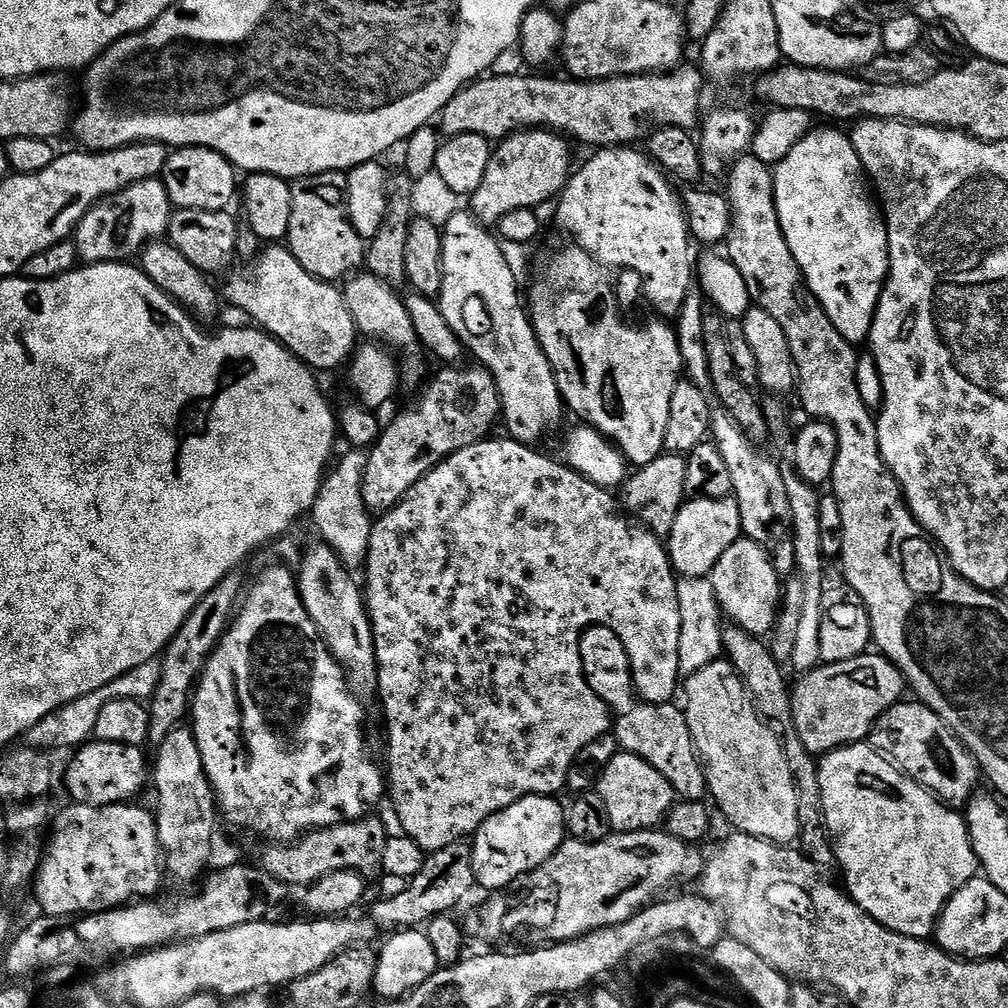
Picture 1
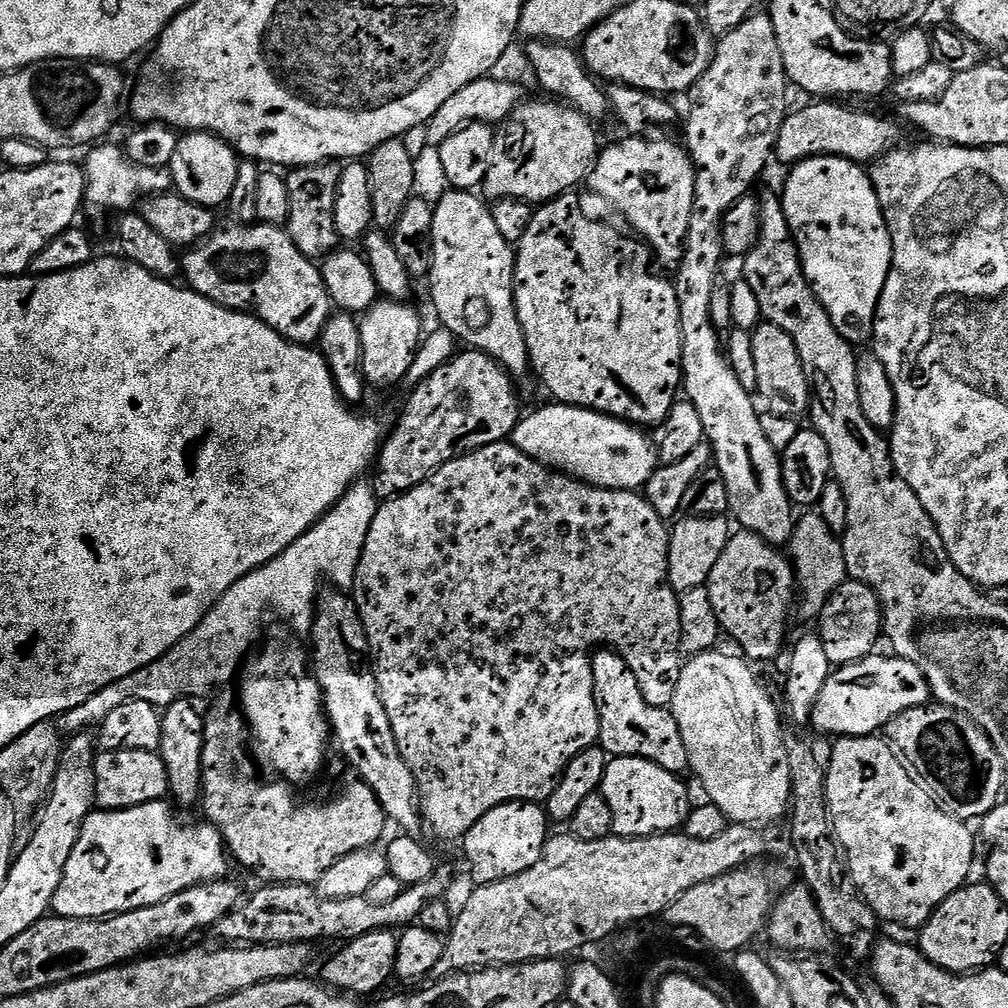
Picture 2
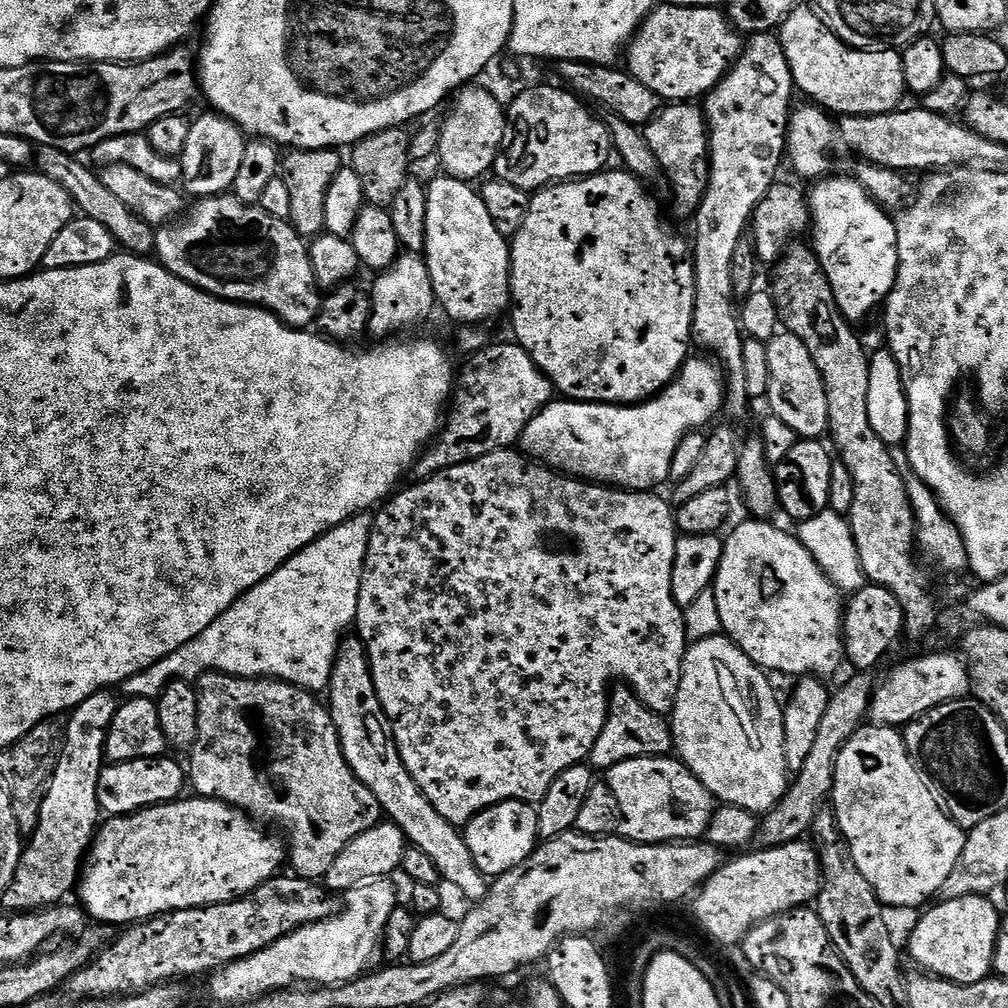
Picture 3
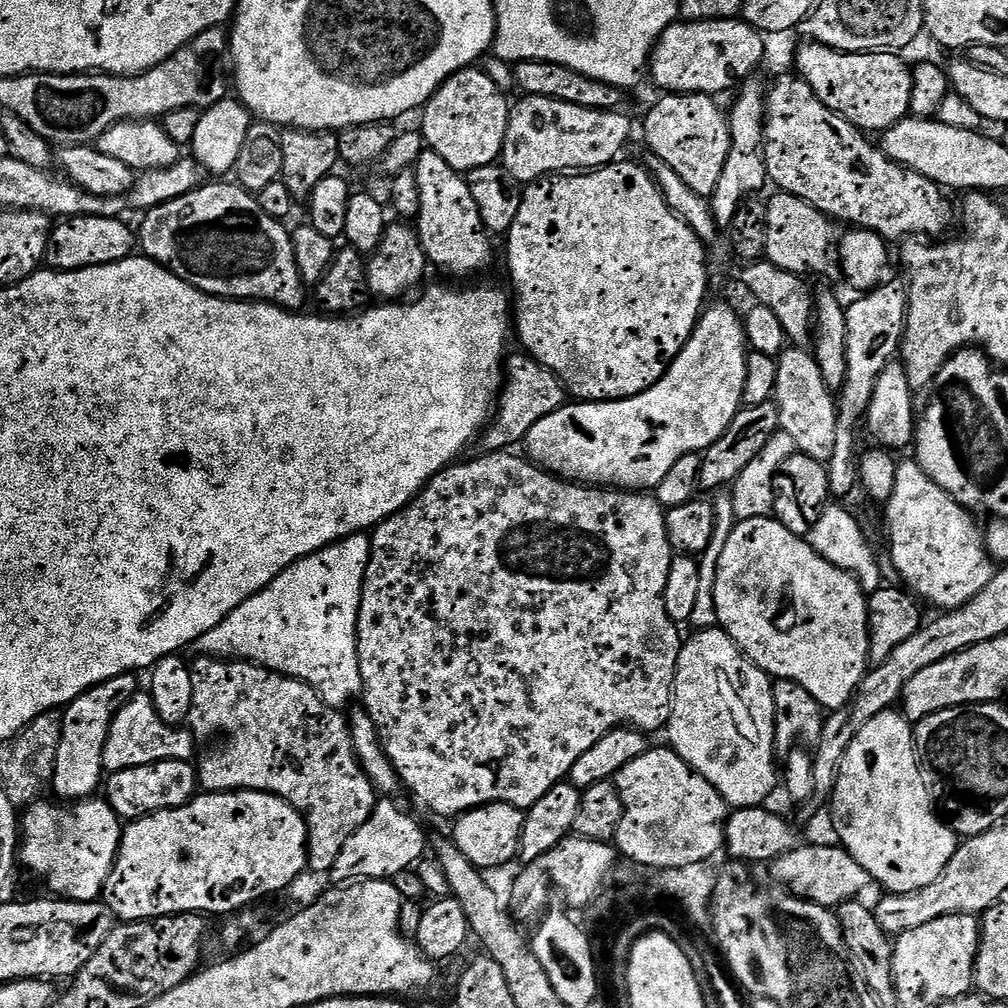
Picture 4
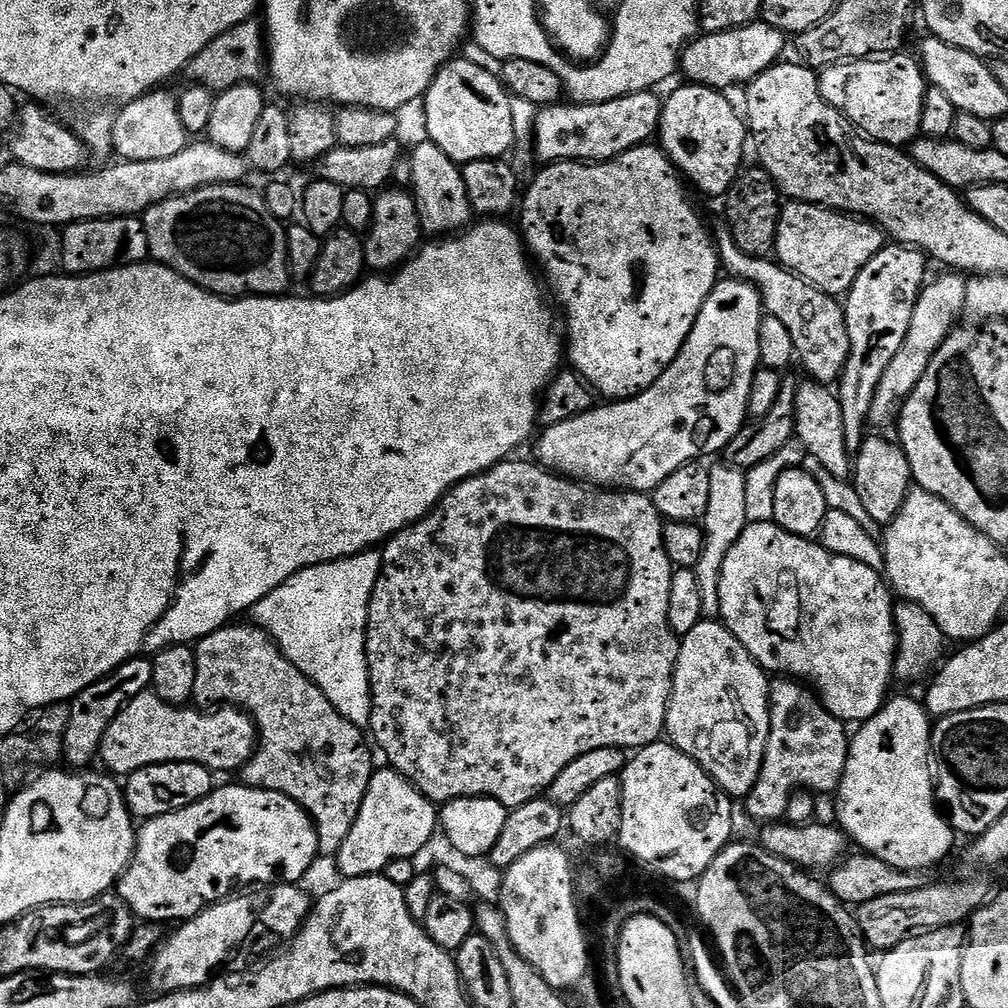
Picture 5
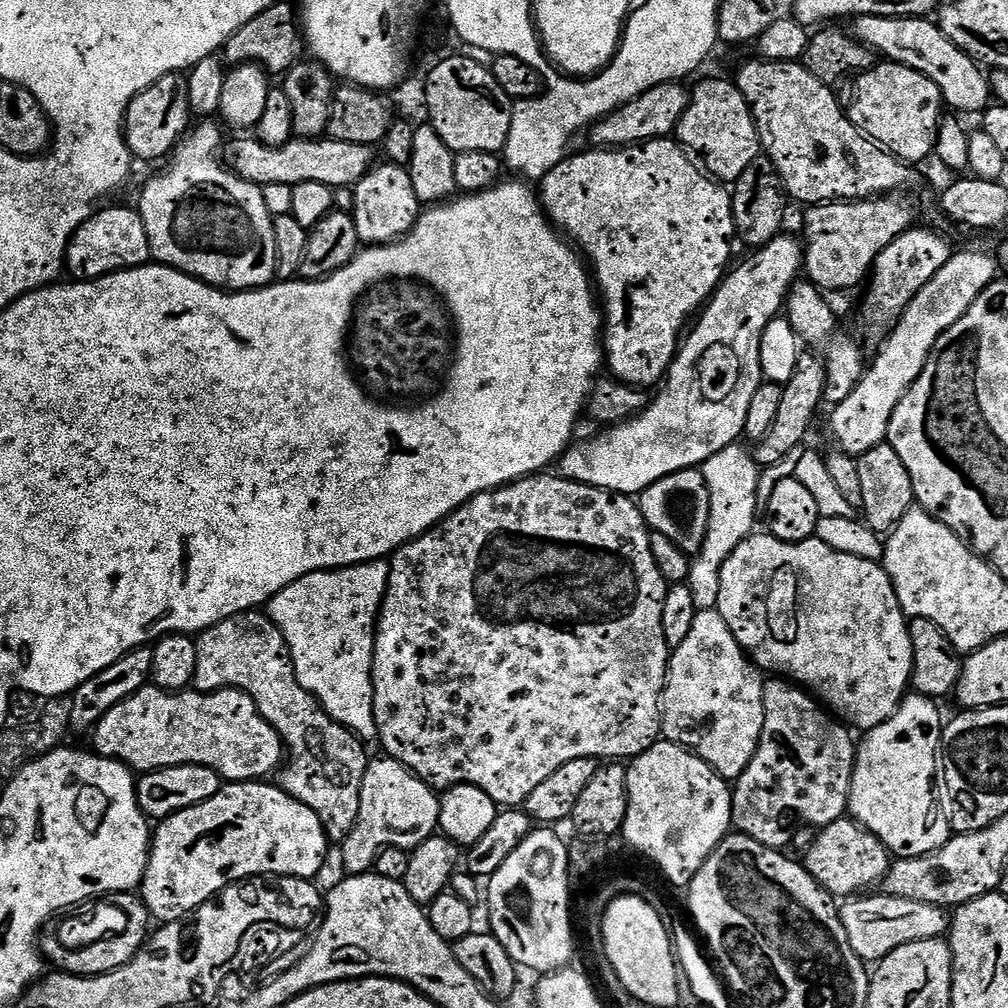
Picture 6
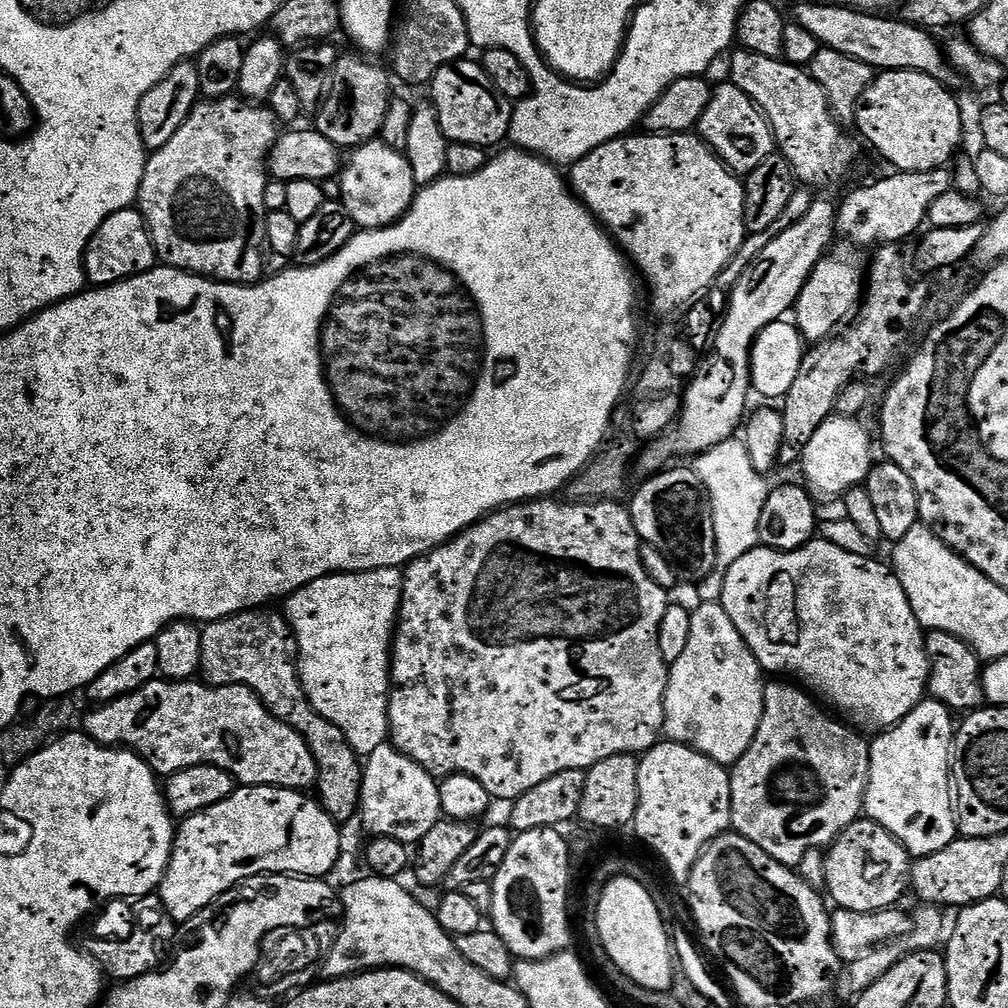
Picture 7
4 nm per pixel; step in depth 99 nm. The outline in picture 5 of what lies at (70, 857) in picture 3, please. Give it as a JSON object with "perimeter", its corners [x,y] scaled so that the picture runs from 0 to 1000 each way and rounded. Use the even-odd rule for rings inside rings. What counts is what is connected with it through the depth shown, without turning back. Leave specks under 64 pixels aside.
{"perimeter":[[[138,650],[117,661],[110,669],[102,671],[97,677],[85,681],[85,685],[81,685],[76,690],[72,690],[67,703],[63,729],[63,757],[75,764],[86,763],[90,759],[87,757],[90,754],[94,755],[99,749],[99,737],[109,716],[113,716],[113,712],[122,704],[124,698],[134,692],[138,687],[148,686],[150,678],[150,654]]]}

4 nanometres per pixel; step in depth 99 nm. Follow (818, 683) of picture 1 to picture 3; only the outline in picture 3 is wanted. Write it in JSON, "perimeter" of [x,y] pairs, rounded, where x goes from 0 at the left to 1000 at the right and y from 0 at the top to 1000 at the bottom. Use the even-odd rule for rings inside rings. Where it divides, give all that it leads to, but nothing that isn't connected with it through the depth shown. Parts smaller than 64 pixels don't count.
{"perimeter":[[[933,647],[930,651],[913,651],[893,659],[878,675],[870,678],[865,688],[863,714],[869,720],[900,720],[915,708],[943,694],[954,694],[961,689],[962,676],[951,650]],[[952,655],[953,660],[952,660]]]}

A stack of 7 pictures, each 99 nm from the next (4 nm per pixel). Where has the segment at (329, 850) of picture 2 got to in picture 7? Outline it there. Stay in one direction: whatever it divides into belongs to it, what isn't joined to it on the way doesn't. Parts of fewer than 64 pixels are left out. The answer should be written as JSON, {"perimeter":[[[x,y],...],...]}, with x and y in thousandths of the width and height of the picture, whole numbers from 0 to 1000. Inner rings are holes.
{"perimeter":[[[251,605],[248,607],[234,607],[219,615],[212,615],[201,620],[198,632],[200,633],[200,653],[198,667],[205,678],[219,683],[225,679],[239,679],[248,683],[252,689],[266,702],[272,712],[284,716],[301,732],[304,740],[308,740],[308,748],[313,753],[313,785],[315,787],[317,799],[335,815],[342,815],[354,809],[357,800],[357,775],[359,773],[359,754],[352,744],[343,736],[339,724],[331,720],[323,712],[319,712],[310,703],[310,697],[302,683],[298,680],[294,651],[294,636],[290,623],[285,614],[270,605]]]}

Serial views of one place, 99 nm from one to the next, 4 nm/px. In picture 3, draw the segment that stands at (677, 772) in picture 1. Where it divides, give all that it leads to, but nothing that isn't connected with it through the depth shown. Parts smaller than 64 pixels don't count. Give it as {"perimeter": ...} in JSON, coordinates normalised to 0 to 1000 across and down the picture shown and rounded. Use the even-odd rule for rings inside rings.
{"perimeter":[[[622,681],[606,684],[603,711],[597,720],[597,728],[593,728],[593,736],[589,736],[587,741],[585,758],[588,763],[602,764],[613,756],[621,756],[634,750],[663,750],[668,742],[664,715],[656,707],[642,702],[638,694]]]}

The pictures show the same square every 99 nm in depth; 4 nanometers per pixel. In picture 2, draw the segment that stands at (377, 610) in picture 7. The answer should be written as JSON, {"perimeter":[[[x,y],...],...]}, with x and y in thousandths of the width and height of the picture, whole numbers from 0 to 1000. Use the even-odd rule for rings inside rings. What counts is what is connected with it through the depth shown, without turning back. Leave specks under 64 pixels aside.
{"perimeter":[[[357,476],[347,481],[344,490],[313,521],[304,526],[300,534],[296,534],[284,547],[276,550],[276,554],[264,558],[259,563],[252,564],[236,577],[232,577],[232,581],[228,581],[228,585],[224,585],[224,589],[220,589],[216,598],[203,609],[202,616],[187,631],[179,634],[165,650],[149,657],[149,661],[141,661],[141,665],[133,669],[125,669],[125,673],[117,673],[117,677],[97,685],[97,688],[85,692],[81,700],[73,700],[73,704],[63,706],[58,711],[61,727],[70,732],[76,726],[94,723],[109,709],[109,704],[114,704],[116,700],[121,700],[124,696],[140,694],[149,696],[149,700],[153,700],[156,704],[162,704],[169,701],[176,692],[202,690],[209,683],[214,683],[217,679],[226,679],[230,674],[233,676],[244,652],[251,646],[252,640],[263,626],[262,610],[265,607],[275,607],[282,614],[279,616],[285,617],[295,628],[309,628],[310,613],[313,609],[313,596],[319,586],[317,574],[320,571],[329,571],[330,577],[333,578],[330,580],[337,585],[348,584],[349,578],[353,576],[355,558],[359,554],[359,542],[363,542],[363,530],[367,530],[367,518],[371,518],[371,510],[378,502],[372,483],[362,478]]]}

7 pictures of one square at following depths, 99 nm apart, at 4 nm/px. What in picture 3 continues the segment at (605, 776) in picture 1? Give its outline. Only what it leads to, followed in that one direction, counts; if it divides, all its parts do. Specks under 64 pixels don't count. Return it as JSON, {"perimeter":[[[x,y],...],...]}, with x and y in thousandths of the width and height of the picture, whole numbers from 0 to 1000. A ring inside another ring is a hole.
{"perimeter":[[[634,750],[602,763],[601,777],[613,792],[614,828],[630,837],[690,835],[701,826],[708,805],[708,791],[674,753]]]}

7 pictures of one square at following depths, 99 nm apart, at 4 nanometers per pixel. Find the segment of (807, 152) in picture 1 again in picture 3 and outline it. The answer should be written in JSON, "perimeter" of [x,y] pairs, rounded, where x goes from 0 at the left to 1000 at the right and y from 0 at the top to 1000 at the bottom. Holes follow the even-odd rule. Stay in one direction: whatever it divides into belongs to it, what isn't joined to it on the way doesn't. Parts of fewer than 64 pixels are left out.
{"perimeter":[[[822,174],[805,184],[806,191],[801,191],[802,212],[804,215],[804,245],[813,257],[813,266],[819,272],[821,284],[825,289],[833,311],[842,319],[857,317],[865,306],[872,307],[880,299],[889,283],[891,260],[891,232],[888,217],[862,194],[852,178],[841,175]]]}

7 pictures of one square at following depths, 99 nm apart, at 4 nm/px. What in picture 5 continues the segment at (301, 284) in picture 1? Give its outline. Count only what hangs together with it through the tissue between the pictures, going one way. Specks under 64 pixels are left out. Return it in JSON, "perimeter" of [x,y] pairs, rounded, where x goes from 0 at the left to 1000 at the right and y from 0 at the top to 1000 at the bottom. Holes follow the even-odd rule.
{"perimeter":[[[213,183],[197,187],[191,190],[185,191],[184,194],[171,194],[168,198],[162,198],[148,206],[142,211],[143,227],[147,237],[147,248],[150,257],[157,262],[163,262],[167,266],[172,266],[178,274],[183,274],[188,280],[192,280],[198,286],[203,286],[206,290],[212,291],[213,294],[223,296],[242,296],[247,292],[252,294],[276,294],[287,289],[288,275],[286,272],[286,253],[284,252],[284,229],[283,223],[279,219],[273,218],[264,208],[261,193],[249,190],[248,188],[242,187],[238,183]]]}

